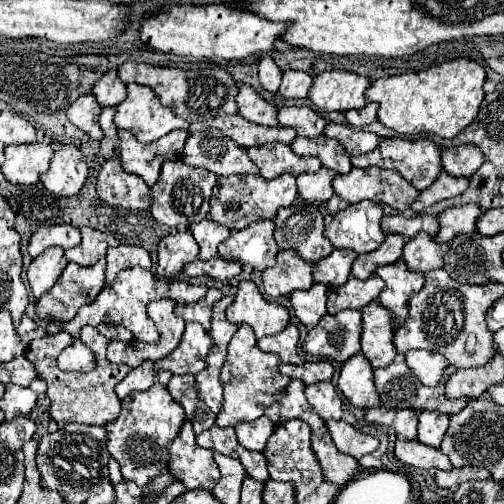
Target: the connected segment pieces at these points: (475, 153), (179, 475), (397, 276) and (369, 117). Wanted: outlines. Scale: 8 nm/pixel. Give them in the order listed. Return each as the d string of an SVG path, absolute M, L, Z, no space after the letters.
M460 144L454 148L442 148L442 166L452 176L472 176L482 164L484 156L476 144Z
M184 422L180 434L170 442L168 454L170 474L186 484L188 490L212 490L220 480L220 470L212 458L212 450L200 448L196 444L196 434L192 432L190 422Z
M402 258L394 264L380 266L376 270L376 274L386 282L378 300L382 302L384 308L394 312L394 316L396 316L394 328L396 328L398 324L402 324L402 320L406 320L408 298L412 296L412 292L416 292L424 286L424 274L408 270L408 266Z
M370 102L362 110L348 110L346 118L352 126L364 126L364 124L370 124L376 120L376 110L378 110L378 104Z

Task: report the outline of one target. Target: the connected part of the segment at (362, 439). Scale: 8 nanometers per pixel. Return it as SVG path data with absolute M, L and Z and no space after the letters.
M328 420L326 422L330 436L340 452L346 452L354 458L362 458L364 454L372 454L378 448L378 438L370 434L362 434L354 426L350 426L344 420Z

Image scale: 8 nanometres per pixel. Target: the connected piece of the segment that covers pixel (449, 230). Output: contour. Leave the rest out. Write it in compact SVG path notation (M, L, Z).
M464 204L464 206L454 206L446 208L438 220L440 220L440 230L434 236L436 242L450 242L458 234L470 234L476 230L476 220L480 218L482 210L476 204Z

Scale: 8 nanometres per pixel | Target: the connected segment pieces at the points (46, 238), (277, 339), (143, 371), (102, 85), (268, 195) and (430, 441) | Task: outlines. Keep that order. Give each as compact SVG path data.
M56 224L56 226L42 226L38 228L28 244L28 252L32 258L42 254L46 248L62 246L62 248L74 248L80 244L80 228L72 224Z
M288 324L284 328L284 332L260 338L258 348L278 354L282 358L282 362L290 362L290 364L302 364L304 362L298 354L298 328L294 324Z
M146 360L144 364L140 364L138 368L132 368L126 378L118 384L118 398L126 398L130 392L136 392L136 390L146 390L150 388L152 384L164 380L164 372L156 372L154 370L154 364L150 360Z
M108 70L100 80L96 80L92 94L100 102L100 106L118 106L126 98L126 86L118 80L116 70Z
M236 174L236 176L226 176L218 178L216 186L212 190L210 198L210 218L216 220L218 224L224 224L230 230L240 230L254 220L260 218L274 218L278 208L290 206L298 194L296 180L292 174L282 174L274 180L266 180L262 176L248 176L248 174Z
M430 410L420 412L420 418L418 418L418 442L426 444L426 446L440 448L442 436L448 430L448 420L450 420L450 416L444 414L444 412L436 412L436 410L434 412L430 412Z

